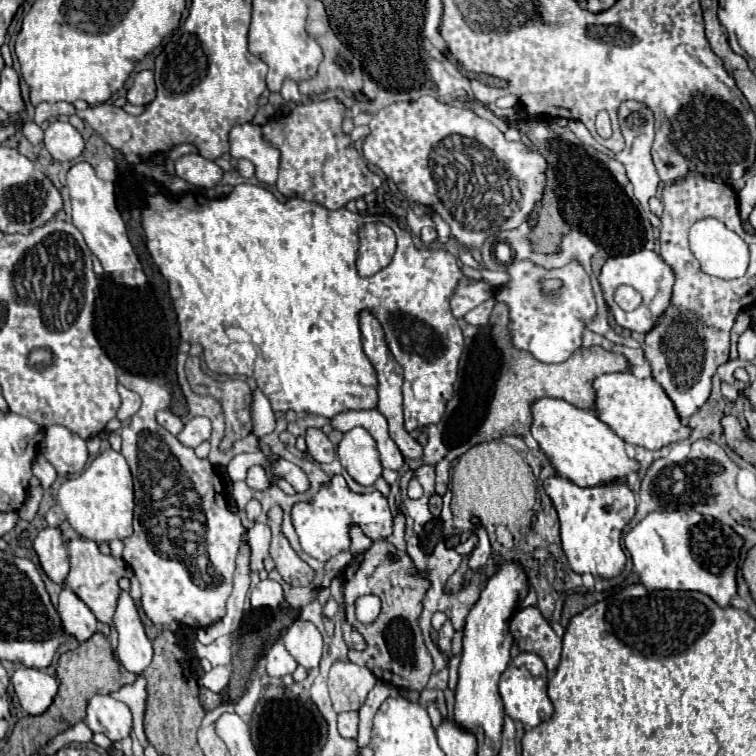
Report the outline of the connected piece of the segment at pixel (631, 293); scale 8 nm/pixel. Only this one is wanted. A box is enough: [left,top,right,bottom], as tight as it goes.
[616,286,640,310]

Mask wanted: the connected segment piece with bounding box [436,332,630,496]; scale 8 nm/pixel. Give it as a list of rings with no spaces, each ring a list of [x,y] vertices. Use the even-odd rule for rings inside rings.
[[[492,332],[492,338],[504,354],[504,368],[502,368],[502,374],[496,382],[496,392],[494,392],[494,398],[490,404],[490,412],[488,412],[482,428],[464,446],[450,450],[450,454],[436,466],[436,494],[438,496],[444,496],[448,490],[448,470],[450,470],[452,460],[462,456],[468,448],[482,444],[482,442],[496,440],[506,434],[524,436],[532,424],[530,408],[538,398],[560,398],[560,400],[566,400],[578,408],[592,410],[594,402],[596,402],[596,392],[592,388],[592,380],[596,376],[610,374],[610,372],[628,372],[628,368],[630,368],[626,356],[608,352],[602,346],[580,348],[562,364],[544,364],[544,362],[538,362],[530,352],[514,348],[514,344],[506,332]],[[512,428],[516,428],[516,432],[512,432]]]

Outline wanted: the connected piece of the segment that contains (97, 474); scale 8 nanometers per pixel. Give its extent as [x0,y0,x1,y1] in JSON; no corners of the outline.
[56,448,134,544]

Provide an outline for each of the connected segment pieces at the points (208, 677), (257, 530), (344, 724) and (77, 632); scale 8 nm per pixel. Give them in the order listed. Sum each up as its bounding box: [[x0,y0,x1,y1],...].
[[200,666,230,692],[250,522,270,570],[338,712,358,738],[58,588,98,644]]

